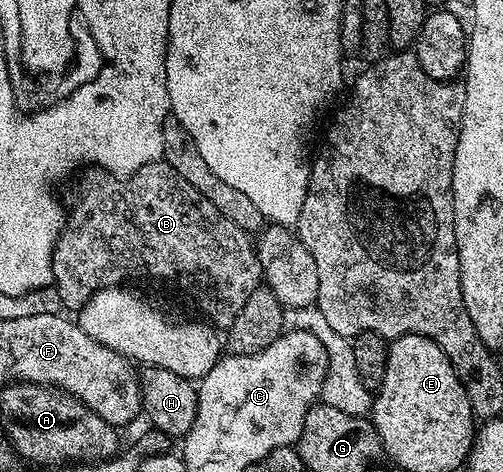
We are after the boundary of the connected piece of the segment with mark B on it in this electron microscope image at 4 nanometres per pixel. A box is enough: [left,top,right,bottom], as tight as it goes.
[53,161,262,329]

